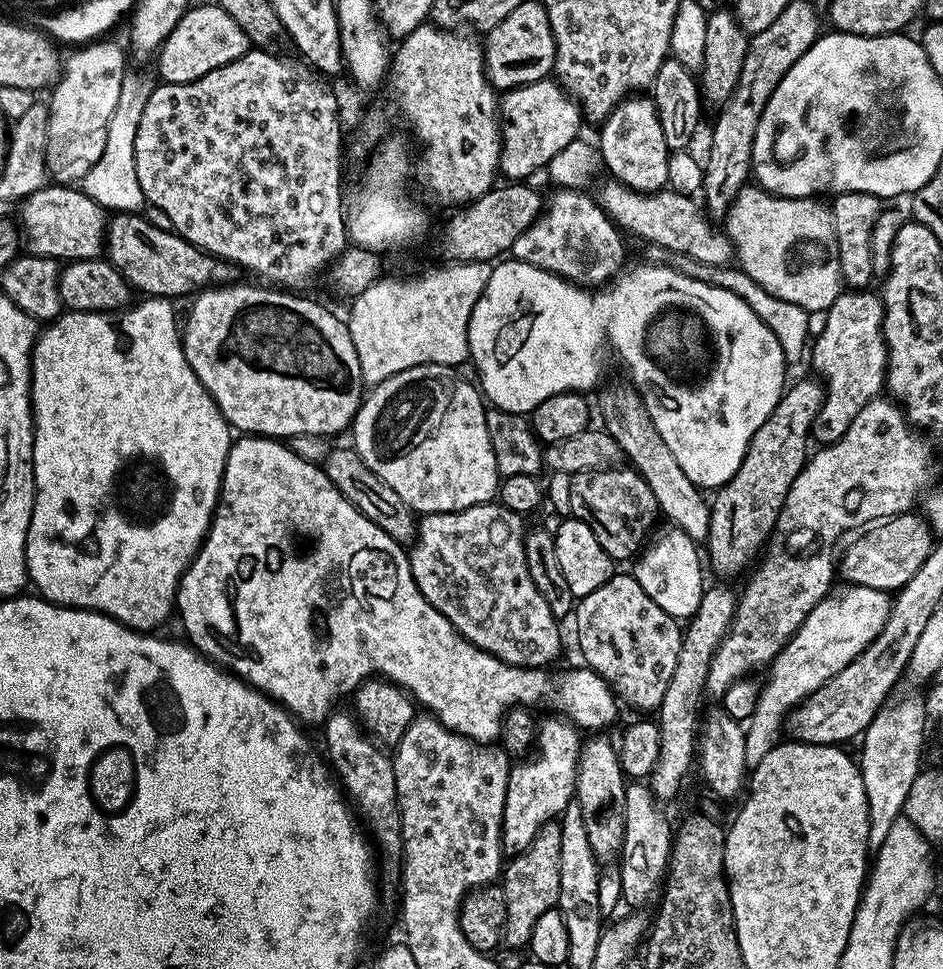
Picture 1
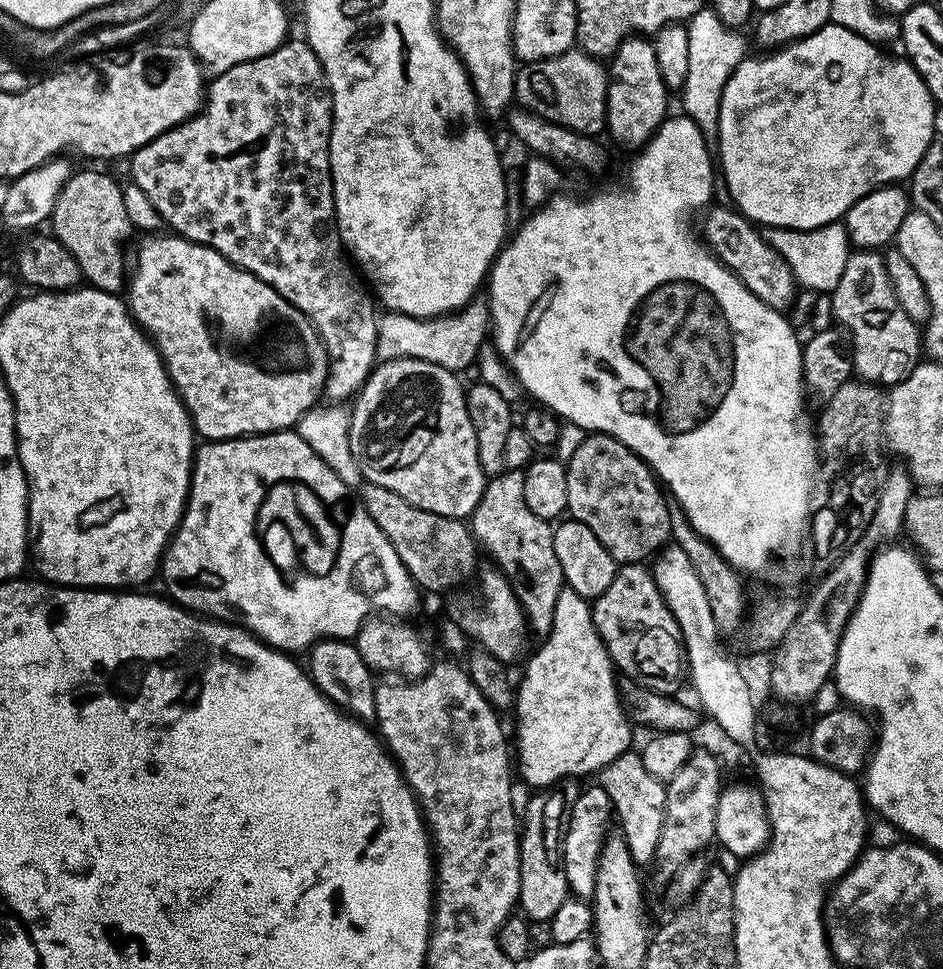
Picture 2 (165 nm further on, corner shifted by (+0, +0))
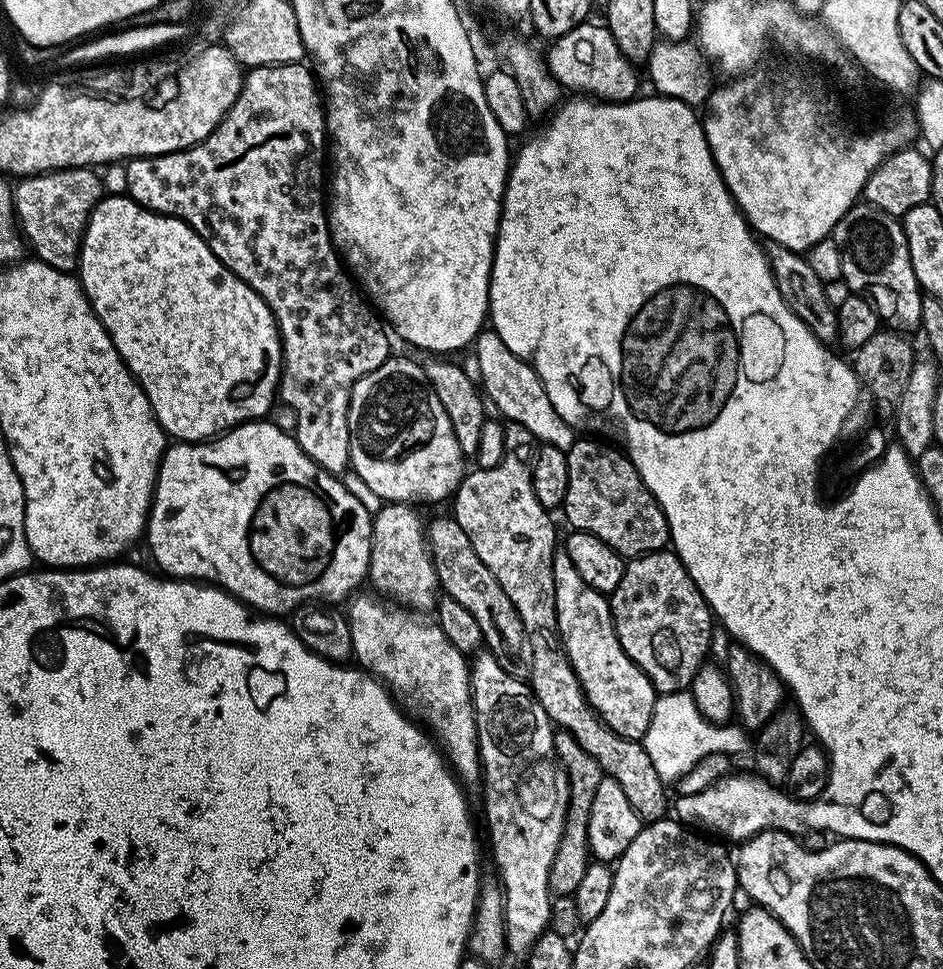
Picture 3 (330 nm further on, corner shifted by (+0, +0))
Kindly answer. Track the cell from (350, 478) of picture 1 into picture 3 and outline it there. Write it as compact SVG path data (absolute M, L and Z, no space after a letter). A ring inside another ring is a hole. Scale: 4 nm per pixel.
M448 515L438 517L433 524L429 523L426 535L443 593L461 603L478 620L485 647L502 666L502 670L506 670L512 677L529 679L533 656L526 650L527 636L521 616L494 574L490 573L489 567L482 562L482 558L478 558L470 538L466 538L466 530L462 530L455 518Z

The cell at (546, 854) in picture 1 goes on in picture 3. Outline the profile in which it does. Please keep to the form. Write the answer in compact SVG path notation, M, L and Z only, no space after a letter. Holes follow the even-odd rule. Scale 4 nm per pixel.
M563 730L556 732L554 738L556 757L560 765L568 772L568 785L572 787L572 797L568 803L568 817L564 823L562 842L558 846L558 854L554 856L554 866L550 870L550 886L553 893L559 896L572 896L578 890L578 885L585 877L590 863L588 850L588 823L590 822L590 808L594 802L594 794L598 791L598 784L602 775L598 762L574 738L574 734Z

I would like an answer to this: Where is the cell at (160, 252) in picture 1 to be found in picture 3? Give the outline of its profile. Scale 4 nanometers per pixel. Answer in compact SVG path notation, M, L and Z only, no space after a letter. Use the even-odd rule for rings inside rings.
M57 168L54 172L41 172L35 176L25 176L15 185L15 217L31 255L52 268L63 269L64 252L75 253L80 247L80 237L88 224L88 215L96 203L105 195L106 189L100 185L99 171L87 168Z

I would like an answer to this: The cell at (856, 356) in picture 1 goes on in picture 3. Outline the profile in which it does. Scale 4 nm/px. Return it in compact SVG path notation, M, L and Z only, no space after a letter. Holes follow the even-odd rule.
M857 202L836 224L834 239L836 245L840 247L842 258L840 275L842 284L848 287L847 291L869 300L874 310L880 315L881 321L889 329L899 330L905 334L911 333L911 328L919 329L924 296L920 284L916 281L914 266L910 262L910 250L906 242L903 223L897 217L878 210L872 204Z

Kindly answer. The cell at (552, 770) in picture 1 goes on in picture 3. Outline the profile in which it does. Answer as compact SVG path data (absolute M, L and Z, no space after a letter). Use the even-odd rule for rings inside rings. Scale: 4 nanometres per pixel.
M557 551L553 556L552 573L556 630L586 698L610 730L627 740L642 741L650 726L658 693L647 674L622 650L612 621L609 597L582 582L582 574L574 570L567 551Z

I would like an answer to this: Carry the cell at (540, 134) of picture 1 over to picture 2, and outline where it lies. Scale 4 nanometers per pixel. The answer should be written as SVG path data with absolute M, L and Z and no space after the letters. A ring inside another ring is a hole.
M583 50L563 52L560 56L525 63L516 74L515 103L540 116L561 124L572 132L599 137L605 131L606 98L608 97L606 68L597 57Z

